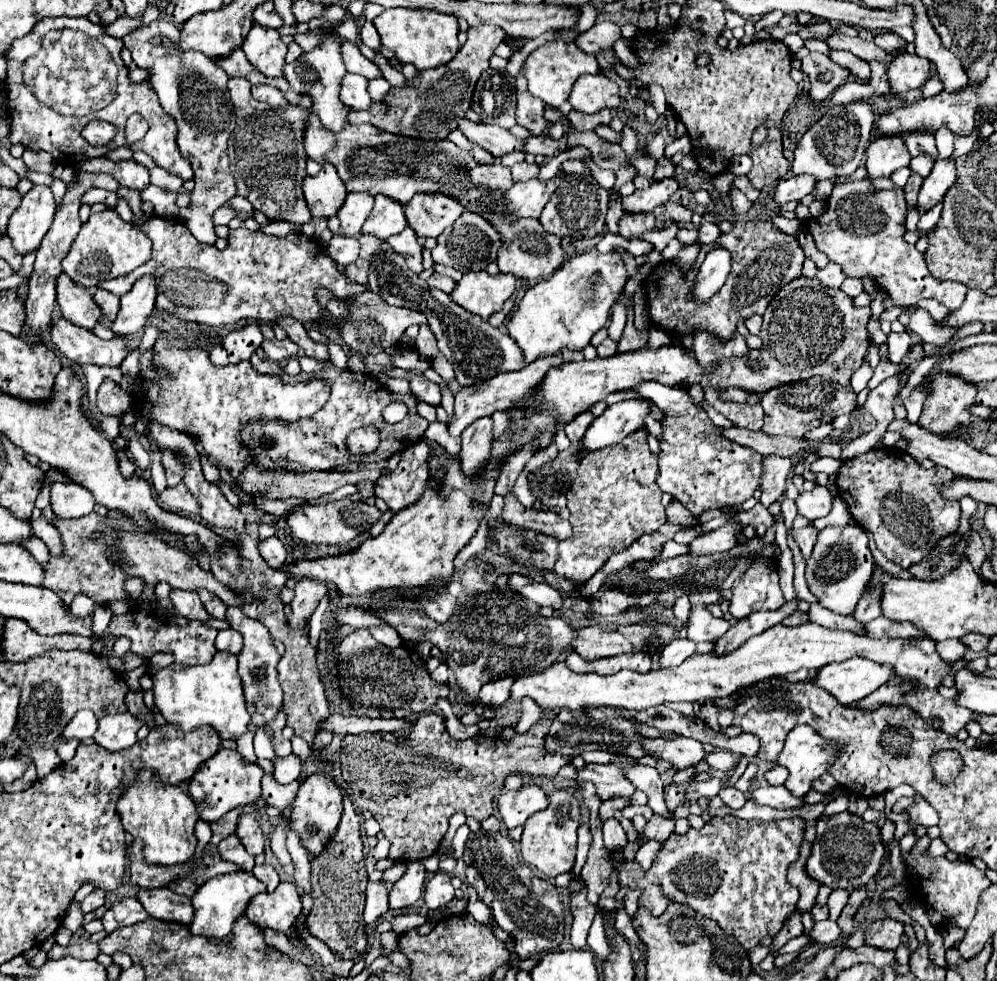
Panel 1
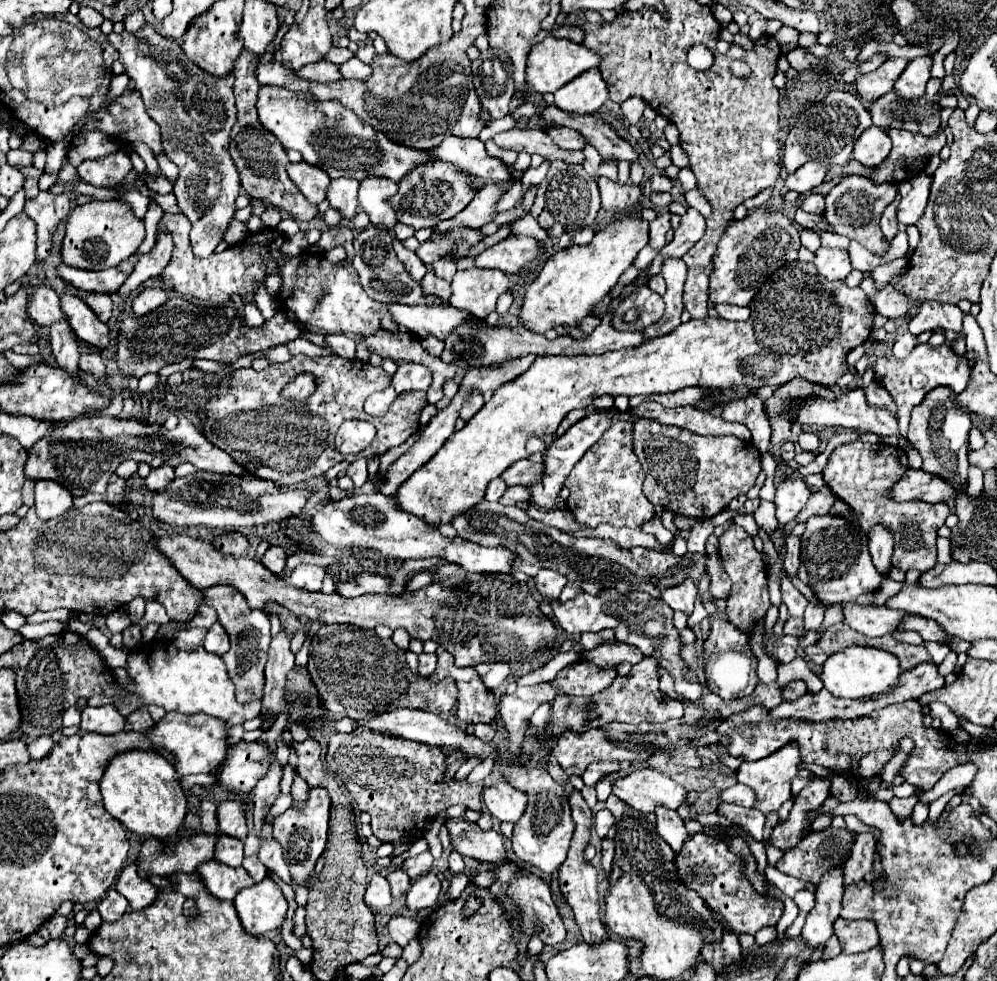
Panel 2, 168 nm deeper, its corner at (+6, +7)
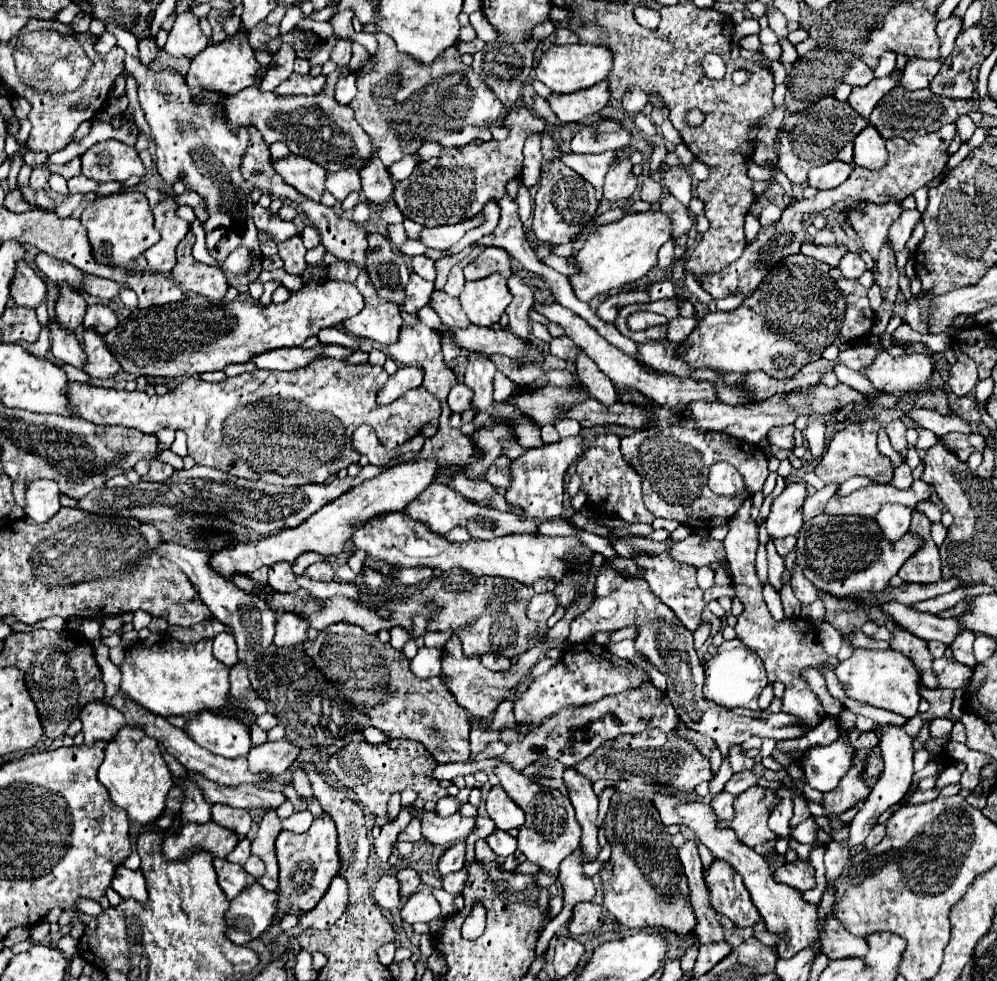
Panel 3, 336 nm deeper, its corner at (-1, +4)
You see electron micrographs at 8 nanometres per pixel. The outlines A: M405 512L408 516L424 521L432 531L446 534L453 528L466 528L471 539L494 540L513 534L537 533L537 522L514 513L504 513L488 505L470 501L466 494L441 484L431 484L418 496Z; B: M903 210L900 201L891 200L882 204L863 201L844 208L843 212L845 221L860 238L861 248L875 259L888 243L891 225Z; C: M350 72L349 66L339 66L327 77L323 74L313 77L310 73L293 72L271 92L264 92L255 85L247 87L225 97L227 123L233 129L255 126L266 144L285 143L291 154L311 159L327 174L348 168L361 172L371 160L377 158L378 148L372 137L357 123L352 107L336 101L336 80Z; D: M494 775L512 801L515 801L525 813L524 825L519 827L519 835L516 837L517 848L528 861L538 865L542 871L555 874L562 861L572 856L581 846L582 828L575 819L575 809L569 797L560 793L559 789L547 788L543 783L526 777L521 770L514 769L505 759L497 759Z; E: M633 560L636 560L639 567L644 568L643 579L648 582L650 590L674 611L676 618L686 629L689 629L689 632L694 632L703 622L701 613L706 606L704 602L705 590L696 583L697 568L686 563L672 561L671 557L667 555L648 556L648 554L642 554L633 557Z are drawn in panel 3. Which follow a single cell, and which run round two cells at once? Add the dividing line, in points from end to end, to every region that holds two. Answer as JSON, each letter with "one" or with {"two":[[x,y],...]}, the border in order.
{"A":"one","B":"one","C":{"two":[[327,77],[325,85],[316,94],[288,95],[278,94],[274,91]]},"D":"one","E":"one"}

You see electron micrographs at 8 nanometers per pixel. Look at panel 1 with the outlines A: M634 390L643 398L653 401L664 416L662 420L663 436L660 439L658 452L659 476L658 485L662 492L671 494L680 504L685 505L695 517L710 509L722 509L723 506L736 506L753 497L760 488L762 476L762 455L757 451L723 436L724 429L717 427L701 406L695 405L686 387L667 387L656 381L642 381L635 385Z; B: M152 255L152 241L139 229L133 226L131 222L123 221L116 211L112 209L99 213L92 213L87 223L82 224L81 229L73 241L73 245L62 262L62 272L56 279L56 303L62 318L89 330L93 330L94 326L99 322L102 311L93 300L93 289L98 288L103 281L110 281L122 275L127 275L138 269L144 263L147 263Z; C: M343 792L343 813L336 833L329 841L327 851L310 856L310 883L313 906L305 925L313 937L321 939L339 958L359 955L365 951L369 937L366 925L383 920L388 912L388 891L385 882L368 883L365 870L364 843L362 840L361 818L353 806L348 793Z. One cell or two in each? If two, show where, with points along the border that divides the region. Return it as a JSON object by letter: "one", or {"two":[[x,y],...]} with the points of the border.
{"A":"one","B":{"two":[[62,272],[76,284],[91,289]]},"C":{"two":[[367,885],[364,890],[365,898],[363,905],[363,924],[365,926]]}}

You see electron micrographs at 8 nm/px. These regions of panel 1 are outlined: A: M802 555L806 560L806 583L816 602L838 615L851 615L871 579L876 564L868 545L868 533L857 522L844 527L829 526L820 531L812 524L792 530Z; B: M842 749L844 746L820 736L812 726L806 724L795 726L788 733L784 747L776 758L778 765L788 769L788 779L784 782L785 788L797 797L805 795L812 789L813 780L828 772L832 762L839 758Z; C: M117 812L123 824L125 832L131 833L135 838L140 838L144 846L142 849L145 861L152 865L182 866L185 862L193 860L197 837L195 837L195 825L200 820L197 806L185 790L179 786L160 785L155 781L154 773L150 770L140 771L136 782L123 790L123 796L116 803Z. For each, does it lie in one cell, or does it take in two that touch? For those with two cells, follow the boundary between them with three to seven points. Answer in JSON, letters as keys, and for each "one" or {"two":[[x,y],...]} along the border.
{"A":{"two":[[820,531],[811,549],[811,554],[805,559]]},"B":"one","C":"one"}

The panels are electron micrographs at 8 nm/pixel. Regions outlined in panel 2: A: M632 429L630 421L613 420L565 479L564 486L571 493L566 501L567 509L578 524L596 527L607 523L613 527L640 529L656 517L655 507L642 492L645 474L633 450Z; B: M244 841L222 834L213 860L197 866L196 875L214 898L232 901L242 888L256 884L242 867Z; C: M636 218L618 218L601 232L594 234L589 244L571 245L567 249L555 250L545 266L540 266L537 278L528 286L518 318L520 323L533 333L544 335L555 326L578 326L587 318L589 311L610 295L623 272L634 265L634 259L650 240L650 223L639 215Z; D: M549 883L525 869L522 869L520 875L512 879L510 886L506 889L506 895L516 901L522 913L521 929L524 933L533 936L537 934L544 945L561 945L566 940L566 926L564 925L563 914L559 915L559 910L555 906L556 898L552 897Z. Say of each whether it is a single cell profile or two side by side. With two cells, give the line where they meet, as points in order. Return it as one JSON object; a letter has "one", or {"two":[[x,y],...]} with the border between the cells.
{"A":"one","B":{"two":[[214,859],[216,858],[233,867],[241,867]]},"C":"one","D":"one"}

